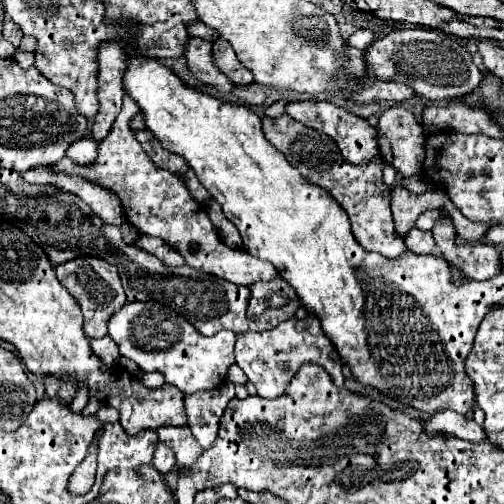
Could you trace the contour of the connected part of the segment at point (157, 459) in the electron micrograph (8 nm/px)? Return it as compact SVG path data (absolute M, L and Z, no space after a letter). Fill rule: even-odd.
M160 442L158 448L156 448L156 454L154 454L152 466L154 466L162 476L166 476L166 474L172 470L174 462L176 462L176 460L174 460L174 454L170 452L170 448L166 448L166 444Z

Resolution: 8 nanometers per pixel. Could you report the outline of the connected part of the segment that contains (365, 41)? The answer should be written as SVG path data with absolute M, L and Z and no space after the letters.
M356 30L356 32L346 40L346 44L364 50L364 48L370 46L372 40L374 40L374 32L370 32L370 30Z

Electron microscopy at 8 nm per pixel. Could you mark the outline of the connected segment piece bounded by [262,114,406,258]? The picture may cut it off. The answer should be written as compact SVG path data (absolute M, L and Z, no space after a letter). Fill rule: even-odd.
M282 114L278 118L262 118L262 130L270 144L276 146L308 182L326 188L340 202L340 206L346 210L350 218L356 240L366 250L380 252L386 258L396 258L406 250L404 238L396 238L394 234L390 212L390 188L382 182L384 166L378 162L378 158L366 166L352 166L340 158L338 146L332 138L300 124L288 114Z

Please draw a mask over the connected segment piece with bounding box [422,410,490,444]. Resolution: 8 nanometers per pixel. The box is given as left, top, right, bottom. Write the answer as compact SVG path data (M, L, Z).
M442 410L436 416L430 416L422 424L422 432L426 436L454 436L460 440L468 440L474 444L490 442L488 436L484 436L484 428L478 426L474 420L466 420L464 416L458 416L452 410Z

